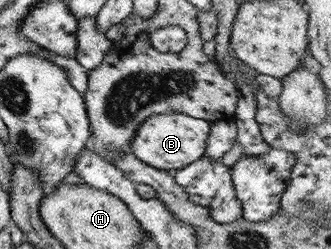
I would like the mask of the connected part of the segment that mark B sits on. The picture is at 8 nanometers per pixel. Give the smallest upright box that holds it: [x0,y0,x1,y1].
[130,112,209,172]

